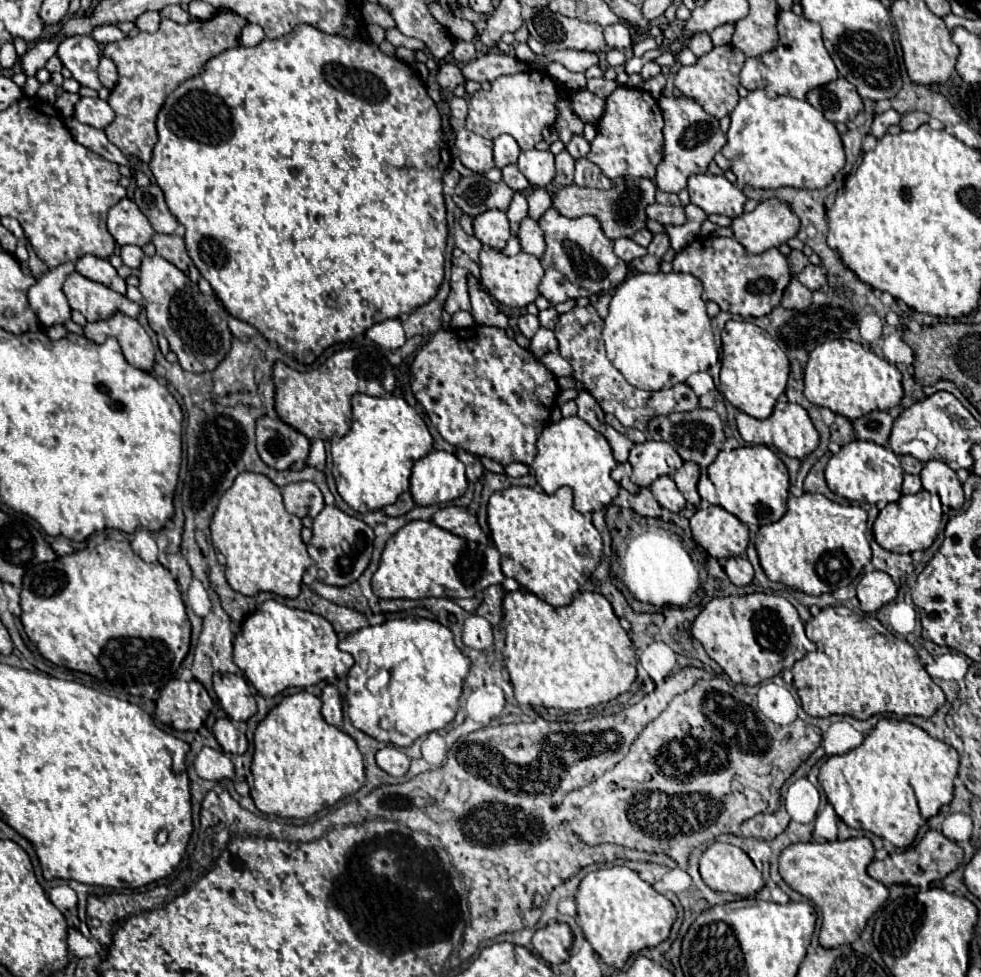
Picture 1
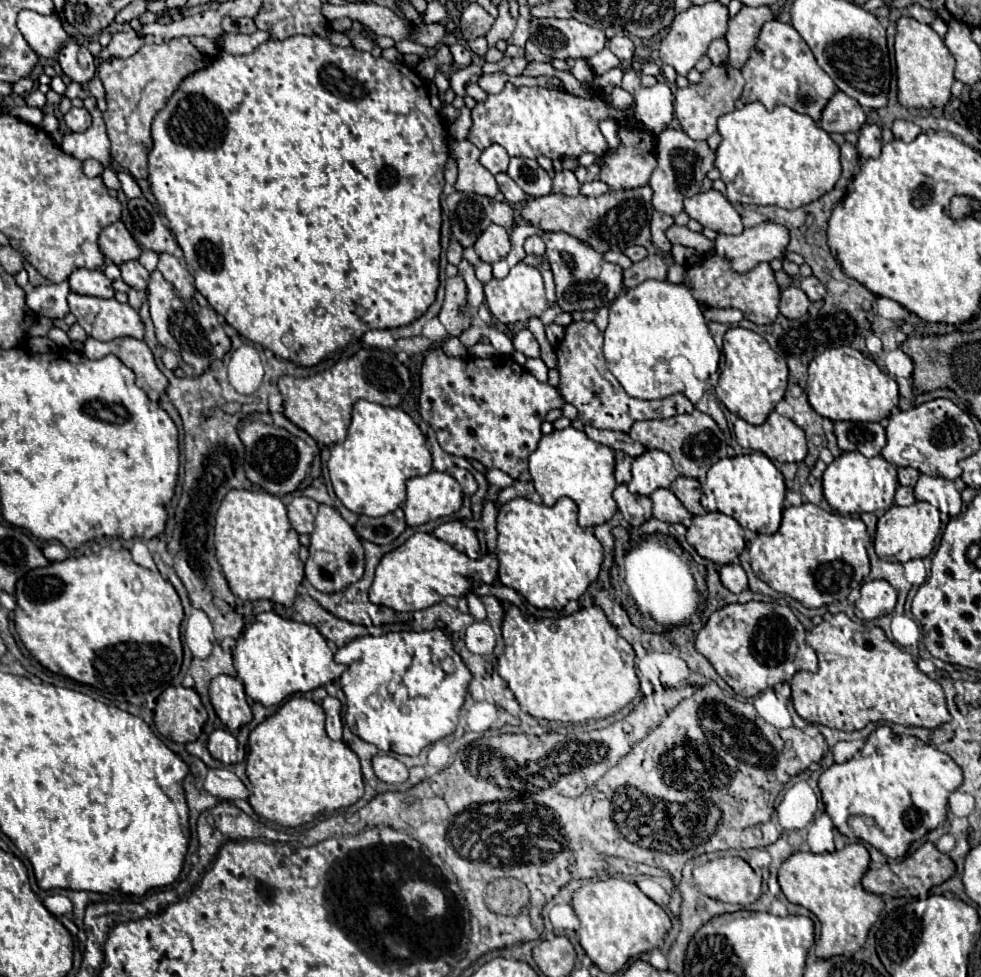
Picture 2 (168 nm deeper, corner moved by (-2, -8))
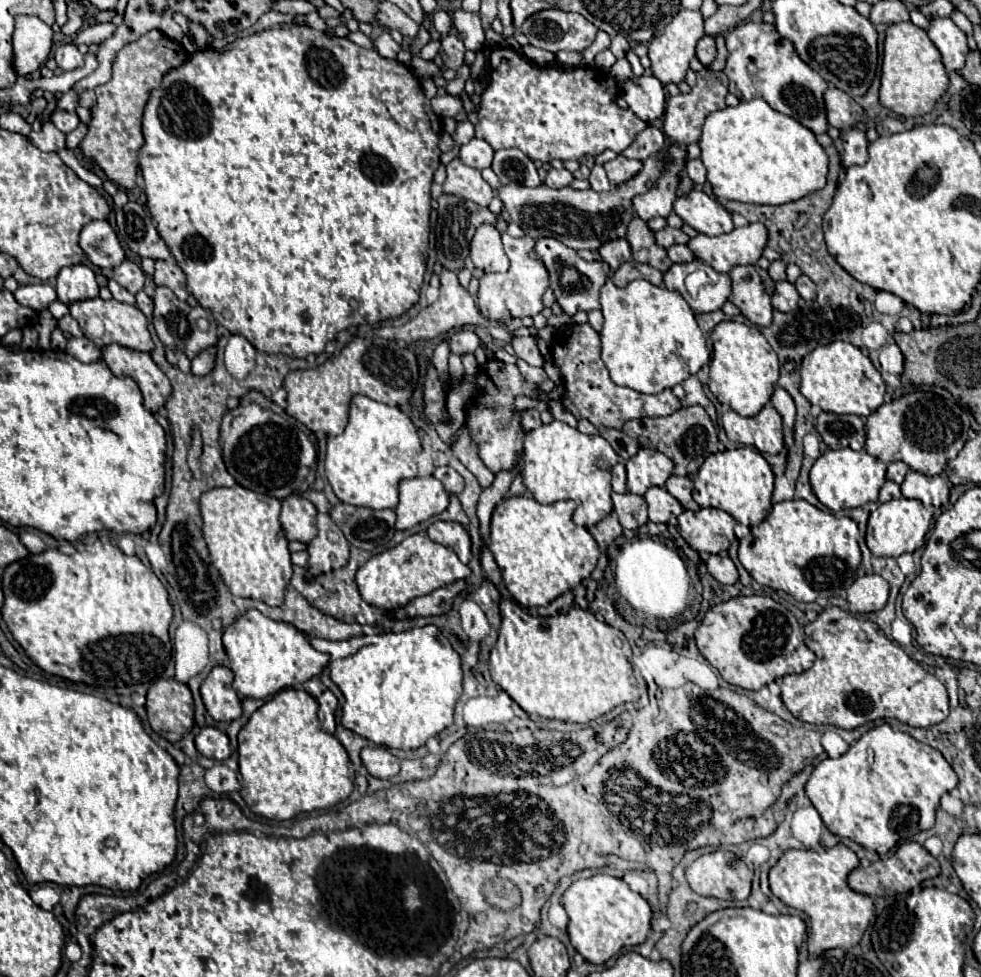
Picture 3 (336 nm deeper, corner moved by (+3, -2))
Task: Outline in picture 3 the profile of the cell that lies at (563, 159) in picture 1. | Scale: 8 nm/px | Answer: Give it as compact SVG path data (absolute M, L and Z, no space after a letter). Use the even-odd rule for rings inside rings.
M551 168L547 172L545 184L551 186L551 188L563 188L563 186L569 186L571 180L573 180L573 174L569 170L565 170L565 168L563 170L555 170L555 168Z

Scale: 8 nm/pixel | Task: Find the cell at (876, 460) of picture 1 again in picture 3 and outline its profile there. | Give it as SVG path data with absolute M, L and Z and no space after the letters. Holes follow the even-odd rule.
M837 448L827 450L815 460L809 472L809 482L817 500L831 512L839 512L845 508L857 508L867 502L875 502L881 486L885 484L885 470L887 466L865 450L855 452L851 448Z

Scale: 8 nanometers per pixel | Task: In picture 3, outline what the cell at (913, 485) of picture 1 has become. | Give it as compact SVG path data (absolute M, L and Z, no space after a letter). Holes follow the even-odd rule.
M885 482L879 492L879 502L887 502L891 498L901 498L901 490L895 482Z

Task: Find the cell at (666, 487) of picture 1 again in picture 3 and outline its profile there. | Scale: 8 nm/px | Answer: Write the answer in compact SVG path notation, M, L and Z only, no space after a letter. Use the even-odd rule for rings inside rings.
M653 486L643 498L649 504L649 520L655 524L667 524L671 518L677 518L683 512L681 504L665 488Z

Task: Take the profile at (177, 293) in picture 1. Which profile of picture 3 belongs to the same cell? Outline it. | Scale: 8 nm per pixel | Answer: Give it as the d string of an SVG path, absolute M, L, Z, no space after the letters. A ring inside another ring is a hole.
M159 286L155 288L155 296L153 296L153 302L155 302L155 310L153 310L153 322L155 322L155 330L157 330L157 336L159 340L171 348L171 350L181 350L189 360L193 360L201 350L209 348L209 346L215 346L217 344L217 322L215 318L205 310L205 316L201 314L201 308L199 310L199 316L195 310L191 310L187 306L187 302L173 302L171 300L173 294L169 288L165 286ZM201 318L205 318L205 324L207 328L203 328L199 322L203 322Z

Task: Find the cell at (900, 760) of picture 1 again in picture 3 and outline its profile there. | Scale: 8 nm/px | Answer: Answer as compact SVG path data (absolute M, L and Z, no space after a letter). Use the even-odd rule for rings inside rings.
M881 724L865 732L855 744L851 744L847 754L835 760L821 760L805 784L805 794L831 834L849 838L863 848L875 850L879 856L883 856L899 842L913 838L921 830L929 830L935 824L935 810L939 806L939 798L955 786L957 774L939 750L915 740L905 732L891 730L889 724Z

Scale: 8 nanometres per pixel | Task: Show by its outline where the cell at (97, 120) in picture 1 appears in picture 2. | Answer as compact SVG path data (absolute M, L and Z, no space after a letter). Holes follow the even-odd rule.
M70 108L64 116L64 122L72 132L84 132L92 124L92 116L88 116L86 108Z

